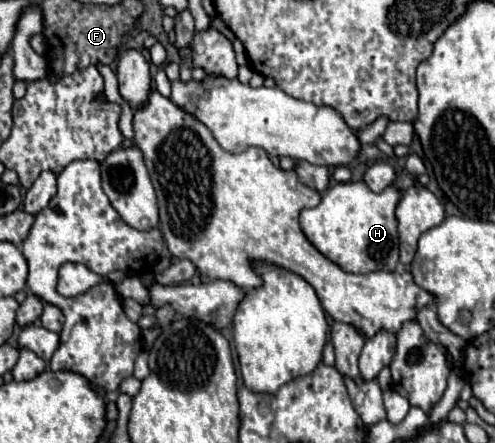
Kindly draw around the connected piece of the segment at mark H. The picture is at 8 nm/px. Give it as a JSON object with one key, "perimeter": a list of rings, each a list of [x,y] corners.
{"perimeter":[[[364,181],[336,183],[322,193],[318,207],[300,213],[300,225],[308,241],[344,271],[394,271],[398,265],[398,219],[394,215],[398,199],[400,193],[396,187],[386,187],[382,193],[374,193]]]}

